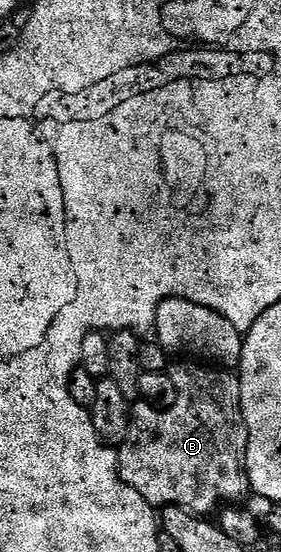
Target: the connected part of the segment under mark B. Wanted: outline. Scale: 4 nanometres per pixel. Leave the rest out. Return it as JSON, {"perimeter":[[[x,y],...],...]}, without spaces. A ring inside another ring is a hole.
{"perimeter":[[[192,359],[181,361],[184,361],[181,365],[173,364],[170,369],[170,376],[176,388],[176,401],[174,404],[161,409],[147,403],[136,403],[131,406],[132,422],[130,423],[130,431],[126,435],[126,439],[118,447],[120,477],[126,484],[132,485],[134,491],[138,491],[138,495],[142,495],[142,499],[149,501],[153,507],[173,505],[179,509],[185,509],[187,513],[193,515],[212,515],[225,503],[240,503],[242,502],[240,500],[246,495],[249,496],[250,493],[248,475],[244,472],[246,430],[244,427],[244,416],[240,414],[240,379],[235,372],[229,371],[224,367],[213,367],[208,363],[197,363]]]}

